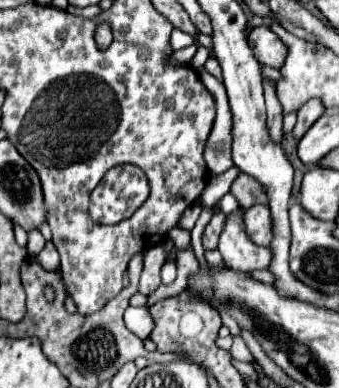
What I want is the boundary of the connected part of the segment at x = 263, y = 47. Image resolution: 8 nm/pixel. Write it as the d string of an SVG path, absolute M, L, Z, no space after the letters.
M269 27L249 29L247 41L249 41L249 47L253 49L255 59L261 65L269 65L269 67L281 69L281 63L285 61L287 51L285 51L285 45L281 43L281 39Z

